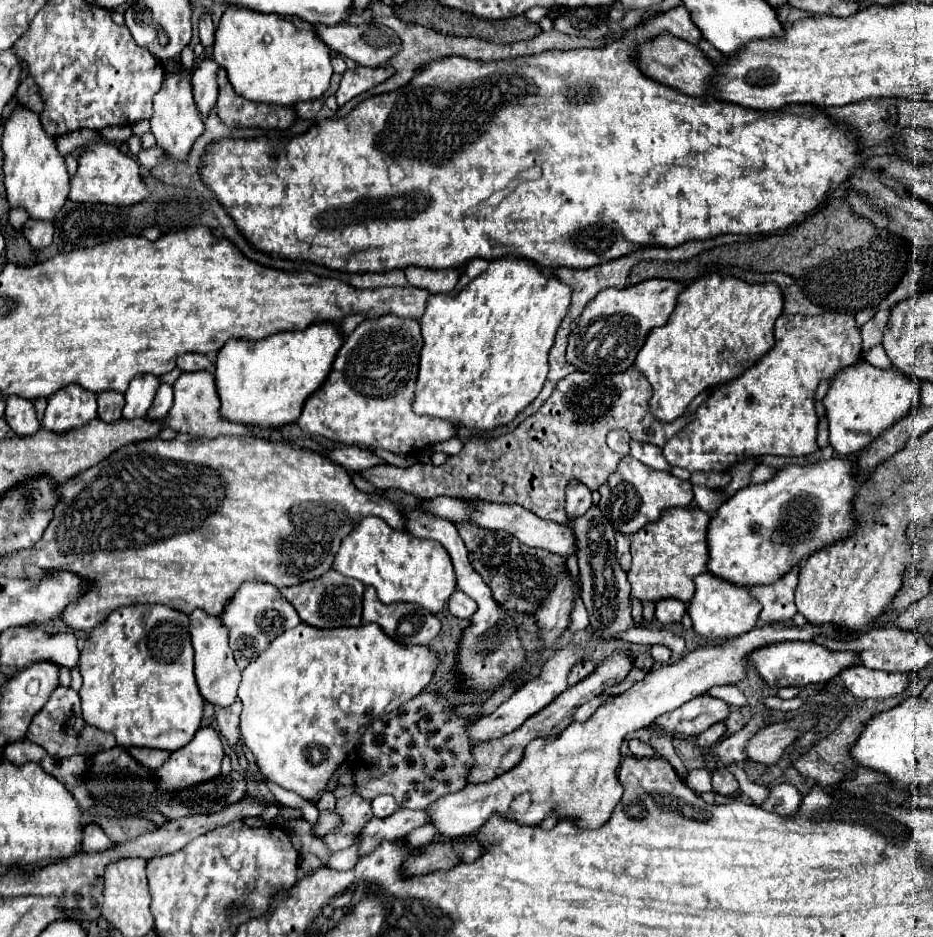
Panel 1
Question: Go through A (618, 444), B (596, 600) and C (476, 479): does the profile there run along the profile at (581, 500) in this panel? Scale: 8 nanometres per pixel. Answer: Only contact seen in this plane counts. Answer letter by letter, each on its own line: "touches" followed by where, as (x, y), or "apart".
A: apart
B: touches (581, 514)
C: touches (565, 494)

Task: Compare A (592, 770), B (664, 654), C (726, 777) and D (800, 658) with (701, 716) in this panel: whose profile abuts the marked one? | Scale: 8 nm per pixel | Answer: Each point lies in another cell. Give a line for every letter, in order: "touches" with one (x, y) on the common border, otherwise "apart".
A: touches (676, 707)
B: apart
C: apart
D: apart

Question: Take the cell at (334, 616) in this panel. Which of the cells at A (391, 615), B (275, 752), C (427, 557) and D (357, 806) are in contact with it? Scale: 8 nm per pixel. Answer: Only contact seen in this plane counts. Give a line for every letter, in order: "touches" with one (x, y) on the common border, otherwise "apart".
A: touches (362, 604)
B: touches (329, 629)
C: touches (349, 576)
D: apart

